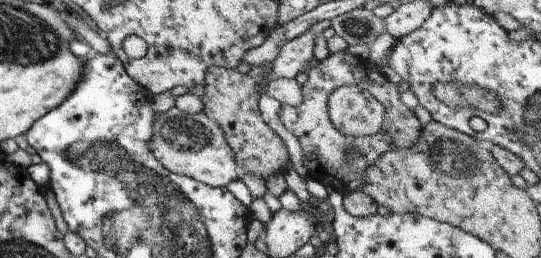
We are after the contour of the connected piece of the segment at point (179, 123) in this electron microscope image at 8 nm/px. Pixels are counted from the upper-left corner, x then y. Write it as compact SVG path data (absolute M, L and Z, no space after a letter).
M172 106L156 115L151 129L151 153L169 173L194 179L213 188L225 188L227 183L240 177L233 151L223 139L221 127L217 127L209 117L205 117L203 110L186 115Z

